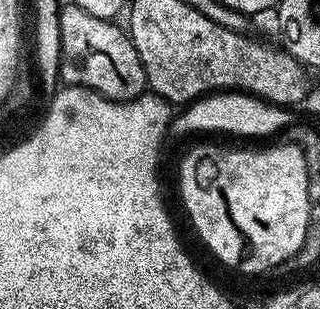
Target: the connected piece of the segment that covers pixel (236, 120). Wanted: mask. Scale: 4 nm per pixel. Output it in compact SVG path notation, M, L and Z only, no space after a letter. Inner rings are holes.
M220 90L197 97L191 101L177 118L171 121L171 129L180 134L190 132L224 132L238 136L266 136L278 132L294 122L291 109L270 104L251 93L238 92L235 90Z

